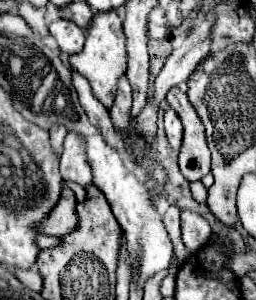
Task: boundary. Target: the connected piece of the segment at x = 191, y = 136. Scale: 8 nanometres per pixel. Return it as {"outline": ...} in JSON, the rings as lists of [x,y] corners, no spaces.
{"outline":[[[174,86],[174,90],[166,94],[166,100],[176,110],[184,126],[184,144],[180,150],[180,170],[184,178],[190,182],[202,180],[202,176],[210,172],[210,150],[206,144],[204,126],[180,86]]]}

